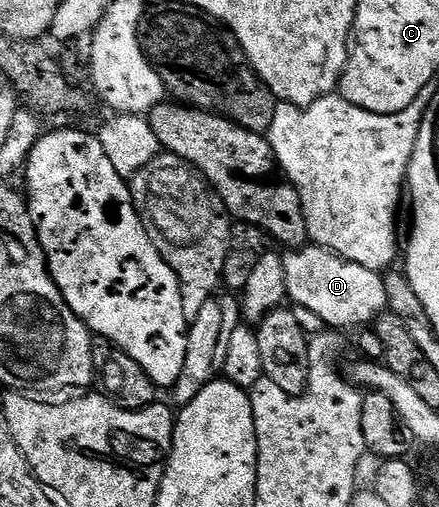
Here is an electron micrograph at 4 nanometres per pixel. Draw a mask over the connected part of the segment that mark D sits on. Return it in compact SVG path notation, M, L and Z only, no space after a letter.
M312 243L286 252L283 258L288 300L293 300L292 304L298 310L306 309L311 316L330 325L333 328L330 330L356 330L368 326L386 312L385 278L378 270L359 267L359 263L351 263L337 253L332 253L330 249L322 249Z

